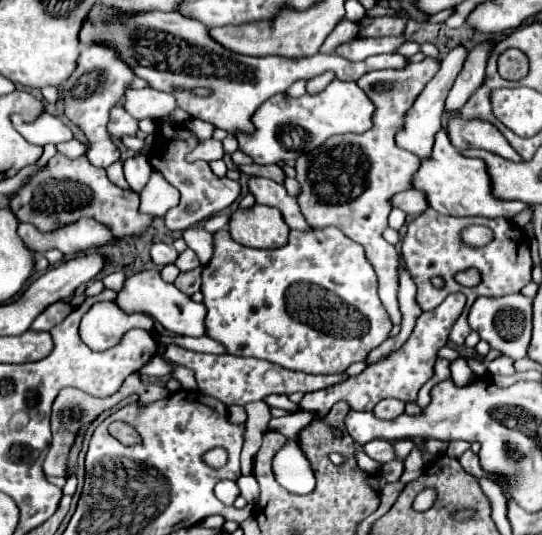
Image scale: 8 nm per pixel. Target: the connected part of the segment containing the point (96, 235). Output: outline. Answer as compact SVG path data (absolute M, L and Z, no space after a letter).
M78 219L76 223L66 223L64 227L58 227L56 231L48 231L48 233L36 231L36 227L32 225L20 223L18 235L22 243L34 253L58 249L64 255L84 253L112 239L112 233L94 219Z

